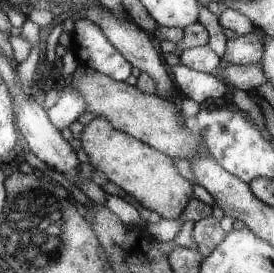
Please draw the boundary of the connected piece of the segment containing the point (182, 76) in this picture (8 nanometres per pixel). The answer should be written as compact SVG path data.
M177 64L171 69L178 90L184 98L197 106L208 100L225 100L227 85L222 79L217 78L216 74L198 72L183 64Z

